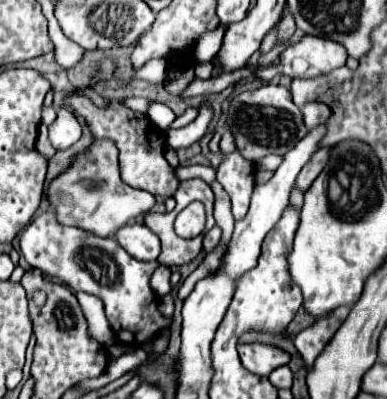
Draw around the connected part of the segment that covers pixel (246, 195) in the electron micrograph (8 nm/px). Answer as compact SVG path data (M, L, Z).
M240 152L228 154L228 158L224 158L218 168L218 182L232 198L234 218L244 218L254 188L254 164L244 162Z

